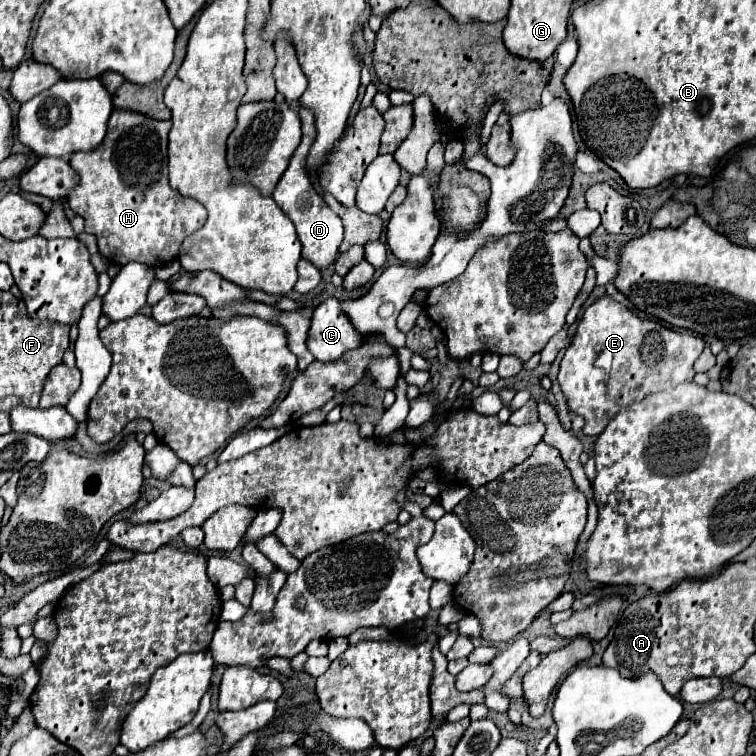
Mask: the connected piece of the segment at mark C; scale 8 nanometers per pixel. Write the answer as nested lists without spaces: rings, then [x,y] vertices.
[[[327,298],[315,308],[307,336],[307,348],[319,362],[333,362],[347,350],[353,350],[361,344],[363,334],[359,334],[349,316],[345,316],[341,300]]]

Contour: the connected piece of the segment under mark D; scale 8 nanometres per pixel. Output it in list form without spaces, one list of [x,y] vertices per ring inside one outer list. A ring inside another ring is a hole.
[[[299,108],[299,116],[301,116],[301,122],[303,122],[303,140],[301,140],[299,148],[295,150],[289,168],[281,176],[279,184],[275,186],[273,200],[289,216],[289,220],[295,224],[299,242],[303,244],[301,256],[305,260],[309,260],[315,268],[323,270],[323,268],[329,268],[331,264],[335,264],[335,260],[339,256],[339,246],[341,246],[341,240],[343,240],[343,224],[331,212],[331,208],[325,204],[325,200],[315,192],[315,188],[309,180],[309,174],[305,172],[305,156],[309,152],[311,142],[315,140],[315,126],[313,126],[313,114],[307,112],[307,108]]]

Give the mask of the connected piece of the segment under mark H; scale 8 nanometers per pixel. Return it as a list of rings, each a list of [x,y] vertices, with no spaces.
[[[113,110],[101,146],[93,152],[75,152],[69,160],[79,174],[79,184],[71,188],[67,206],[85,218],[85,232],[97,236],[99,254],[111,264],[123,266],[131,260],[155,268],[167,264],[177,258],[181,242],[207,220],[205,208],[197,200],[181,196],[167,180],[169,128],[169,120]]]

